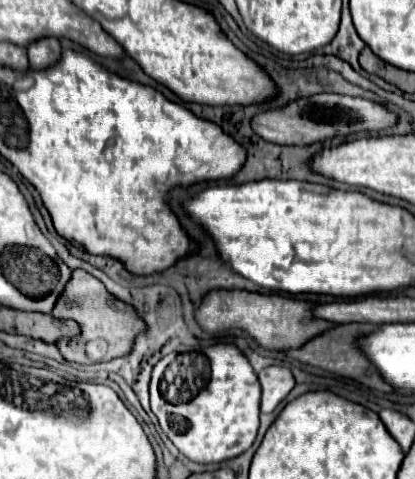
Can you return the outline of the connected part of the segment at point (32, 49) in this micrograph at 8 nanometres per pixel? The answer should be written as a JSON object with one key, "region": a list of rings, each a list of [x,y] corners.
{"region":[[[45,37],[45,39],[39,39],[37,43],[29,45],[27,53],[29,53],[31,67],[35,71],[43,71],[61,59],[61,43],[53,37]]]}

